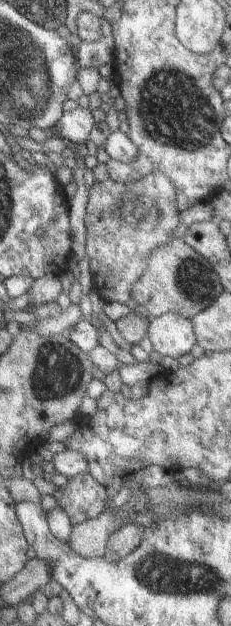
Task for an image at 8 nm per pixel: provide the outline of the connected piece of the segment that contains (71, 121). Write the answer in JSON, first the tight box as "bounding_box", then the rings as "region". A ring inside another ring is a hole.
{"bounding_box":[58,106,97,144],"region":[[[79,106],[73,111],[65,113],[61,121],[61,132],[58,133],[64,140],[80,144],[91,138],[97,121],[93,111]]]}

